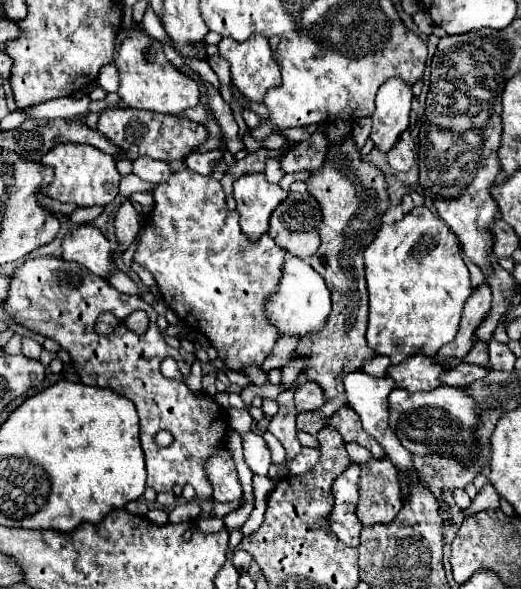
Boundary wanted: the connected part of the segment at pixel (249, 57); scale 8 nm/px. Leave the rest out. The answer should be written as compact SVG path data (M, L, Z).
M251 36L245 42L237 42L231 38L223 38L219 42L219 54L231 64L231 82L245 94L247 100L251 102L263 102L265 92L271 86L279 86L281 84L281 74L277 64L271 58L271 48L267 38L263 36Z

